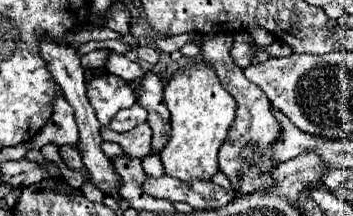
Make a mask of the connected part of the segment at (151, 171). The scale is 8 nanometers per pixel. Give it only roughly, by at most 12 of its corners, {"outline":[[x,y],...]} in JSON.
{"outline":[[154,154],[144,158],[142,166],[148,176],[164,174],[160,158]]}

